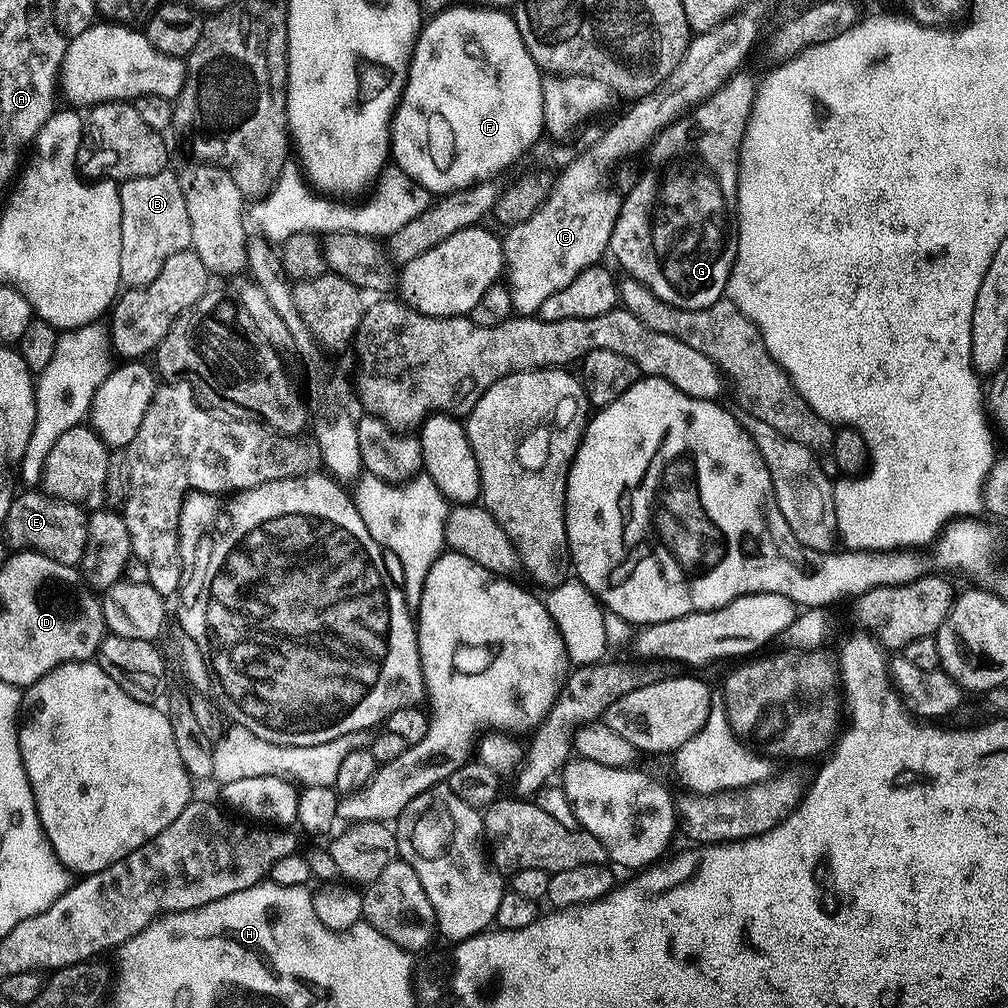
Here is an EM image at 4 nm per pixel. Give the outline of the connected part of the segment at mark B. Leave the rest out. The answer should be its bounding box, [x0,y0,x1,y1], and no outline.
[118,170,192,289]

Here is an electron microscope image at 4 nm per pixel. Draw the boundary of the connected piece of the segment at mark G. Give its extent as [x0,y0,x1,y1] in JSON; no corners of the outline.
[610,74,757,310]

